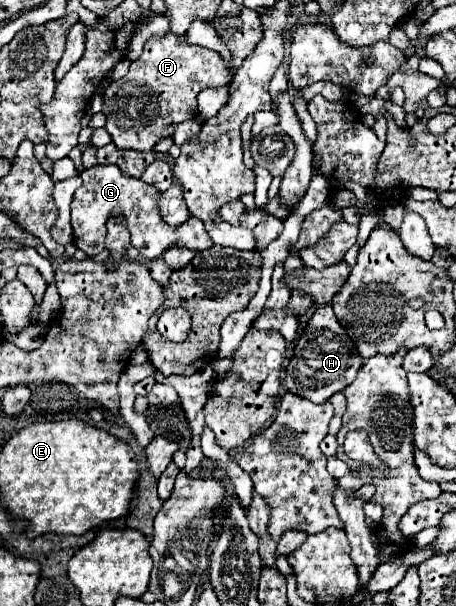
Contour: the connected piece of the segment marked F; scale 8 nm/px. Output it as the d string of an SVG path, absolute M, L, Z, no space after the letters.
M171 32L165 38L151 38L143 48L141 58L131 64L127 76L111 82L103 90L103 114L107 116L105 128L109 130L117 148L153 150L155 144L163 138L169 138L181 122L197 116L197 94L203 88L225 86L229 84L229 80L231 74L227 72L225 62L217 52L197 44L189 44L187 36L175 36Z

